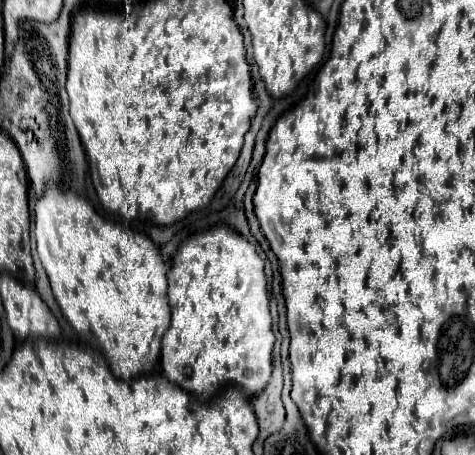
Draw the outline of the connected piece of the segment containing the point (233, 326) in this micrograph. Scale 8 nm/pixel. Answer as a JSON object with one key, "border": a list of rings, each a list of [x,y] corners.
{"border":[[[222,224],[194,233],[185,241],[181,241],[179,247],[177,247],[177,253],[173,257],[171,271],[169,271],[169,293],[167,293],[167,299],[169,299],[169,307],[171,307],[171,323],[169,323],[167,333],[163,335],[161,367],[163,367],[163,373],[167,375],[169,381],[175,381],[181,389],[185,389],[189,393],[199,393],[199,395],[213,395],[219,387],[223,387],[223,383],[239,383],[241,389],[245,391],[245,395],[253,397],[267,385],[267,381],[271,377],[271,351],[273,351],[275,337],[271,333],[269,295],[267,295],[267,279],[265,279],[265,271],[263,271],[263,261],[259,259],[259,255],[255,253],[255,247],[247,239],[243,239],[233,227]]]}

